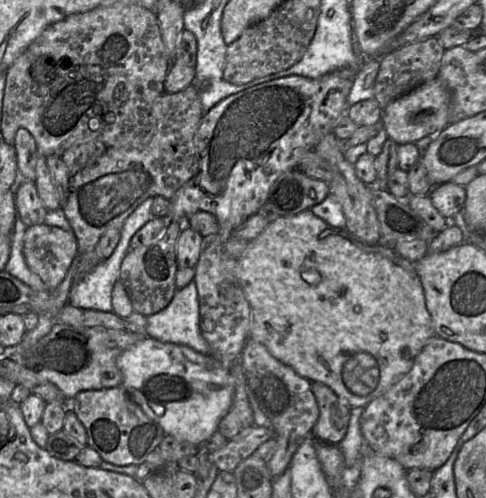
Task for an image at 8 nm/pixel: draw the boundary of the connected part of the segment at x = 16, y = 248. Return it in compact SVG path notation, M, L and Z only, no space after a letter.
M16 217L10 241L10 256L4 271L16 277L35 291L47 290L41 277L27 265L23 255L23 238L27 226Z

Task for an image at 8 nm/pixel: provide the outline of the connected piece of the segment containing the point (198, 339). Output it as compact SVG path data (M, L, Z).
M192 280L182 289L177 289L172 301L163 310L147 316L147 336L161 342L186 345L202 354L211 354L210 346L203 338L199 327L199 299L197 285Z

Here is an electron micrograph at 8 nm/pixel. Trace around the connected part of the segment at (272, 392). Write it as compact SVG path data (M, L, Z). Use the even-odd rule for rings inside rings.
M251 338L247 339L240 357L248 388L274 431L276 447L267 460L267 466L271 476L276 479L289 467L293 454L303 440L311 436L312 427L318 419L319 409L311 391L311 381L274 358L264 345Z

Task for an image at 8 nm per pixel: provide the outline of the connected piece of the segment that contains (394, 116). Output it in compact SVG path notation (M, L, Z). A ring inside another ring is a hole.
M436 77L395 99L382 111L381 123L388 137L397 144L415 143L426 136L436 136L448 125L450 94Z

